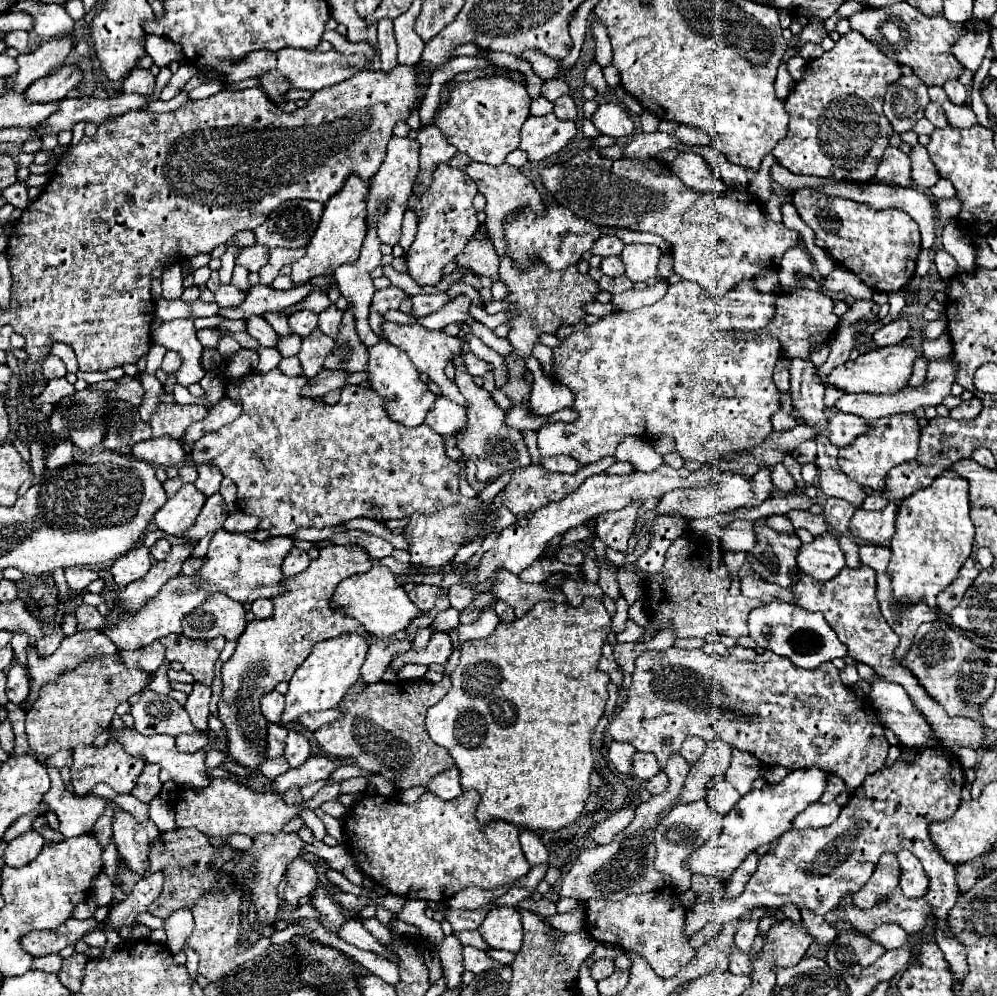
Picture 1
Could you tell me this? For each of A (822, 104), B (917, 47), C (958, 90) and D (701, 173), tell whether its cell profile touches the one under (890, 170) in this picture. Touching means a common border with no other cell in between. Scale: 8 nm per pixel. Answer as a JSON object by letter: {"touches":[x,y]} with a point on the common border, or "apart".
{"A":{"touches":[880,162]},"B":"apart","C":"apart","D":"apart"}

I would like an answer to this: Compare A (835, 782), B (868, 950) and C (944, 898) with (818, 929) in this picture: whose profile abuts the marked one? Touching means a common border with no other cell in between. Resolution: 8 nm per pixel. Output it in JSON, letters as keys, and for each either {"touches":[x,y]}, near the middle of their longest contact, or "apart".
{"A":"apart","B":{"touches":[832,941]},"C":{"touches":[811,911]}}

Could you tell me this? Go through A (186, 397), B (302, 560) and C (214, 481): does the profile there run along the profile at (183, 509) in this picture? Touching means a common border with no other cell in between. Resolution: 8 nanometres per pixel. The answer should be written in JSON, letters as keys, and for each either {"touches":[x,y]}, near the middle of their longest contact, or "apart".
{"A":"apart","B":"apart","C":{"touches":[200,490]}}

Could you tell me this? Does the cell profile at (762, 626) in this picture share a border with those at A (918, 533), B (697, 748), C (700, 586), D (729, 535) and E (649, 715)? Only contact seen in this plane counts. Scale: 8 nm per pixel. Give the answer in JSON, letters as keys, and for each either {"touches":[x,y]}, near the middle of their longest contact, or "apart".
{"A":"apart","B":"apart","C":{"touches":[748,616]},"D":"apart","E":{"touches":[794,662]}}

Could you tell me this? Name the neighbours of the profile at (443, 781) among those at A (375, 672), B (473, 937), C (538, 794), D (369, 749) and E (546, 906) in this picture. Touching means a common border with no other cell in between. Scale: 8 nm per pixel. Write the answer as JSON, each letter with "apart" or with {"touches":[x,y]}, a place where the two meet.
{"A":"apart","B":"apart","C":{"touches":[459,775]},"D":{"touches":[439,773]},"E":"apart"}

